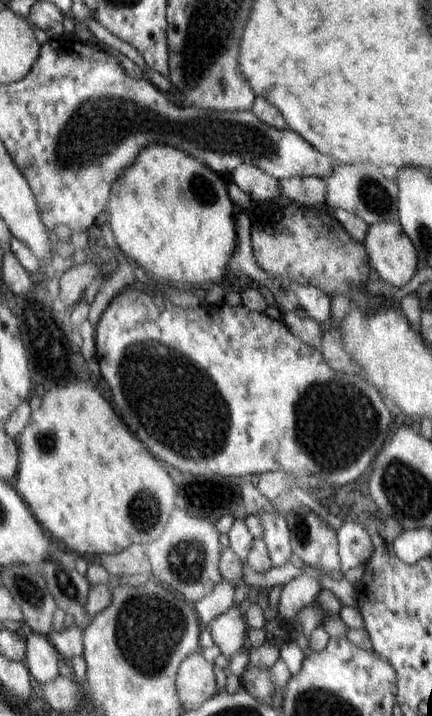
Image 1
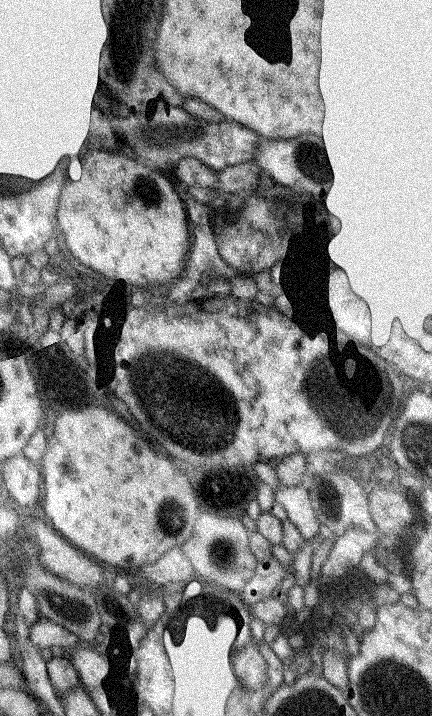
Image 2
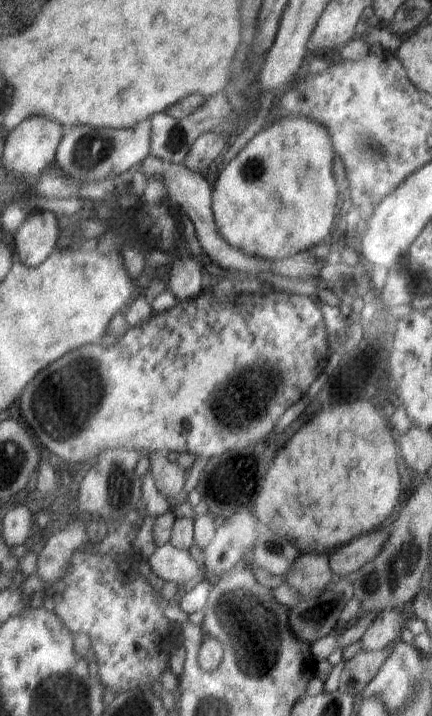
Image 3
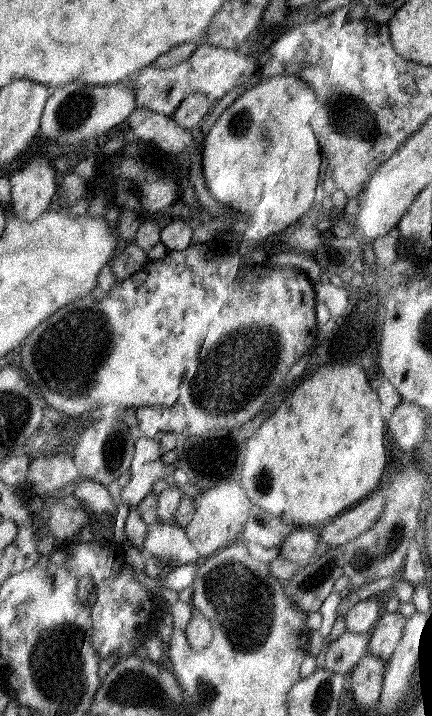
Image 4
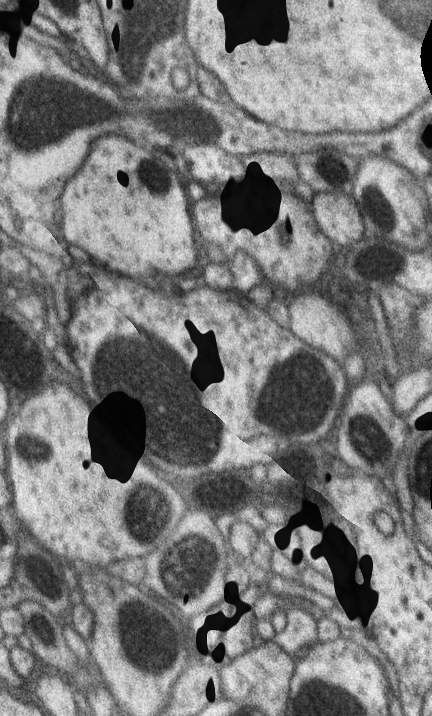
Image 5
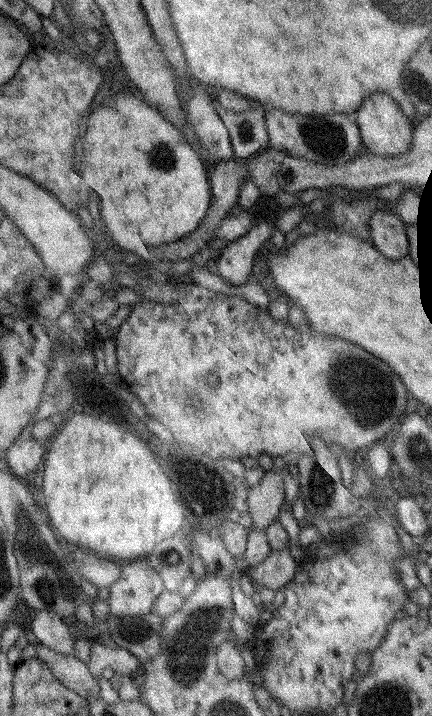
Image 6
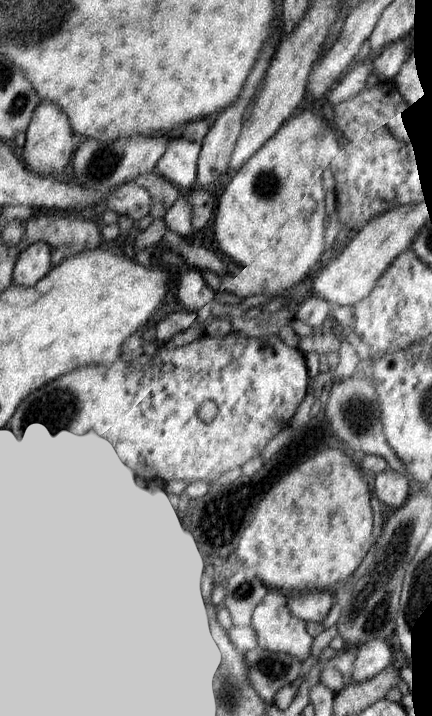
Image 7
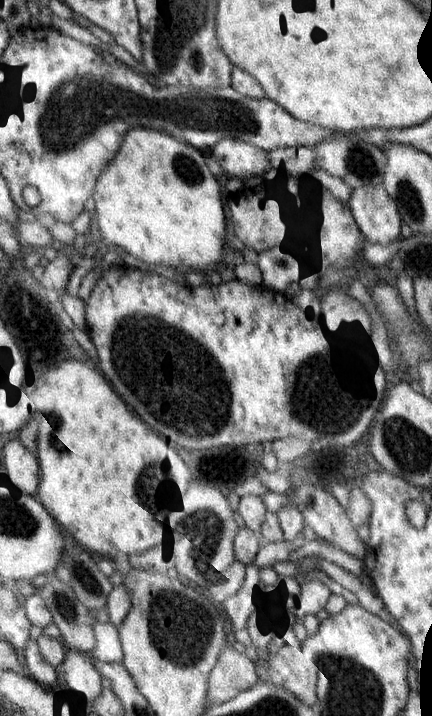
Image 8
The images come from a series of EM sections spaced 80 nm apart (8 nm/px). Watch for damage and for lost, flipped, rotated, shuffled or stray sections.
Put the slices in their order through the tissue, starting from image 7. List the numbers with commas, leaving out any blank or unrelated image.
7, 6, 3, 4, 2, 1, 8, 5

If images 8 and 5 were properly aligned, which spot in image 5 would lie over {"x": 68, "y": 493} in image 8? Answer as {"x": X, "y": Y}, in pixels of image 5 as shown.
{"x": 38, "y": 505}

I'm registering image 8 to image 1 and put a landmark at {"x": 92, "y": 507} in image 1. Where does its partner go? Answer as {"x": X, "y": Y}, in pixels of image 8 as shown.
{"x": 116, "y": 510}

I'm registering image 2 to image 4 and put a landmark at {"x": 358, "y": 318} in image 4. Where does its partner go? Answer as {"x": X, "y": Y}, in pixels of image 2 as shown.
{"x": 58, "y": 366}

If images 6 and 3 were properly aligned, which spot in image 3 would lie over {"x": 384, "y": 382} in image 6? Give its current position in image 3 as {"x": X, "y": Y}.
{"x": 37, "y": 391}

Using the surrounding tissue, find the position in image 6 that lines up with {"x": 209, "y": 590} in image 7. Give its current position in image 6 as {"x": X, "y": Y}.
{"x": 209, "y": 558}

